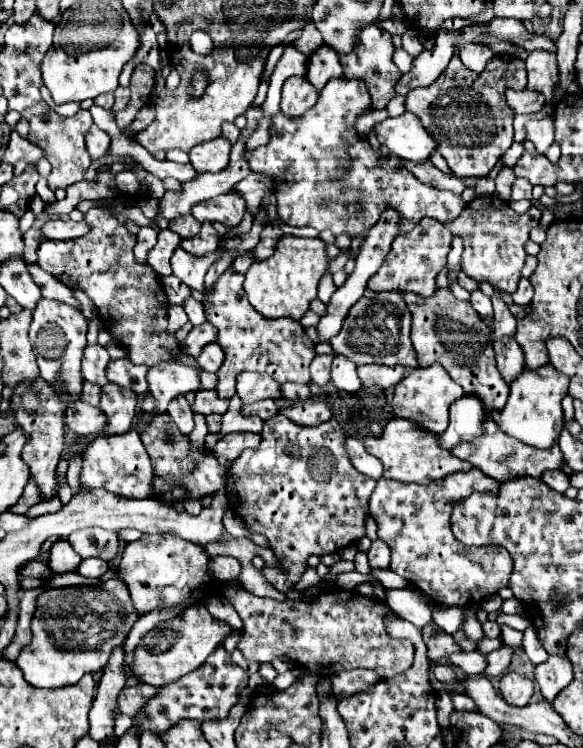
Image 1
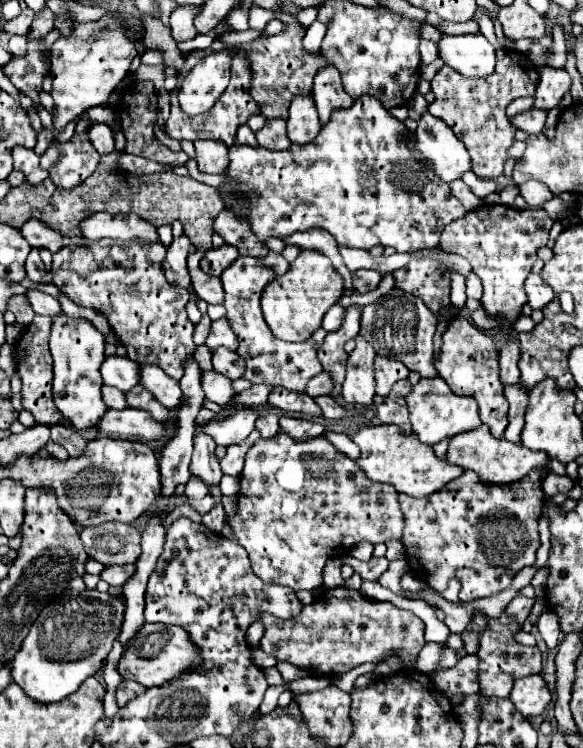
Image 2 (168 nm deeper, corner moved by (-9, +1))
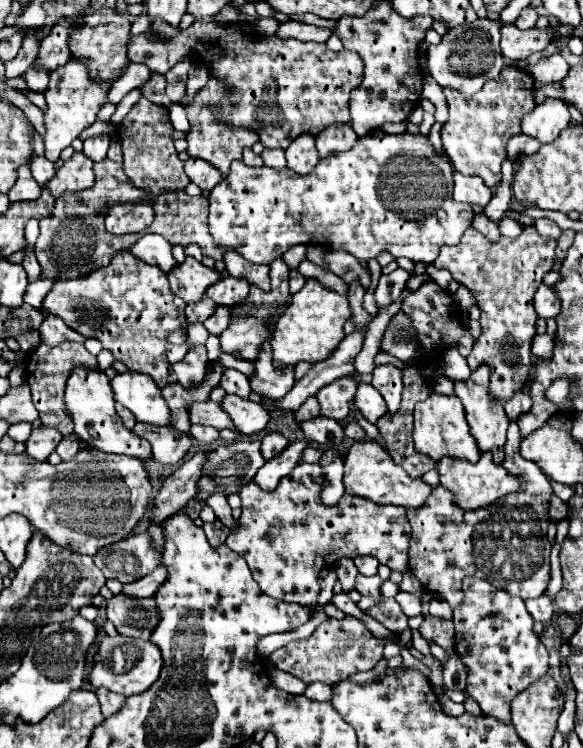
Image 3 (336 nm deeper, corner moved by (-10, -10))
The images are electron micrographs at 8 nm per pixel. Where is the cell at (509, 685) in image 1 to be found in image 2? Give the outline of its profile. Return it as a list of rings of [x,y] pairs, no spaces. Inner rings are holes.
[[[525,676],[515,680],[509,698],[525,718],[531,718],[543,714],[543,710],[551,702],[551,692],[543,676]]]

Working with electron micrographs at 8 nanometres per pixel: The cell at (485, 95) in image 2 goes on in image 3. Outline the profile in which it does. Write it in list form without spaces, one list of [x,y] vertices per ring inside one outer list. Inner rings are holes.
[[[504,67],[497,80],[487,81],[483,88],[473,96],[444,89],[448,103],[448,121],[442,125],[442,143],[446,155],[452,159],[452,165],[462,175],[478,175],[484,179],[486,187],[494,189],[500,185],[500,163],[506,159],[504,147],[508,139],[520,133],[520,119],[536,107],[534,89],[520,87],[520,83],[534,83],[532,75],[516,69]]]

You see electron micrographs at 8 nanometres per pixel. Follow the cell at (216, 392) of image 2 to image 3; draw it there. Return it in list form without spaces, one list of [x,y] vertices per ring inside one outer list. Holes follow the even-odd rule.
[[[224,395],[224,399],[220,401],[220,407],[228,411],[232,423],[242,435],[252,435],[262,431],[270,419],[266,405],[254,403],[250,399],[240,399],[236,395]]]

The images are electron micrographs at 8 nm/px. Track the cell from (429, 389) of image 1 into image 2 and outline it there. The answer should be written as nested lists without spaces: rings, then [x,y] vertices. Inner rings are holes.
[[[441,376],[421,378],[409,392],[407,406],[409,406],[409,420],[413,426],[413,432],[423,444],[429,444],[429,446],[441,442],[443,438],[453,438],[457,434],[463,434],[481,426],[479,408],[475,400],[465,396],[455,396]]]

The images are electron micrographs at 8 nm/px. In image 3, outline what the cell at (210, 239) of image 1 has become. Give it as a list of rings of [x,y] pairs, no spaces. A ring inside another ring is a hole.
[[[226,271],[220,277],[220,283],[212,283],[212,287],[208,287],[206,297],[210,297],[212,301],[216,301],[218,305],[226,305],[232,307],[234,303],[242,301],[248,295],[248,283],[244,283],[244,279],[236,279],[234,275],[226,275]]]

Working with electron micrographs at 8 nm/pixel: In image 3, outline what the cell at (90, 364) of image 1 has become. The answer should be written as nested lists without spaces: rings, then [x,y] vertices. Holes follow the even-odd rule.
[[[118,373],[112,379],[114,399],[122,403],[126,409],[134,413],[134,417],[142,423],[152,425],[168,425],[170,411],[166,401],[160,395],[160,389],[152,381],[152,377],[142,373]]]

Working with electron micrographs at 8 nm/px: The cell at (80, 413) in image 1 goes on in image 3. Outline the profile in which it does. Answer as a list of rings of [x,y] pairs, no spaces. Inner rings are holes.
[[[136,423],[132,433],[140,435],[152,445],[152,459],[158,463],[174,465],[178,463],[190,449],[192,441],[186,433],[176,431],[174,427],[152,427],[148,423]]]

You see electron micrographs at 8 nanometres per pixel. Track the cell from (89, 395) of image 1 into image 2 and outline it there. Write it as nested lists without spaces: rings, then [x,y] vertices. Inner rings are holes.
[[[103,386],[103,400],[113,410],[125,410],[127,408],[127,400],[125,400],[125,396],[117,388]]]

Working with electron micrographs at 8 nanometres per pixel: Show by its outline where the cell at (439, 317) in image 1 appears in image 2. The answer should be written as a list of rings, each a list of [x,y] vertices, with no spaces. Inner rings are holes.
[[[459,316],[451,320],[447,332],[443,334],[443,348],[441,356],[435,360],[435,368],[455,394],[471,396],[477,400],[481,422],[489,426],[495,438],[501,438],[507,428],[507,400],[503,396],[503,384],[499,380],[499,352],[495,342],[479,328],[475,328],[469,320]]]

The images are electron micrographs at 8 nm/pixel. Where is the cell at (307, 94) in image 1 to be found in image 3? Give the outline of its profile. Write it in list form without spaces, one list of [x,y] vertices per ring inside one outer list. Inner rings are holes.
[[[298,135],[286,149],[288,167],[300,175],[306,175],[314,169],[320,155],[316,155],[316,145],[312,135]]]

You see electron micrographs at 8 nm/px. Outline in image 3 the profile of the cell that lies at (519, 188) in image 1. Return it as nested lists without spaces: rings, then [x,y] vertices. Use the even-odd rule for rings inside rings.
[[[536,219],[536,221],[534,221],[534,227],[538,229],[540,235],[552,237],[552,239],[558,239],[560,233],[562,233],[560,227],[558,227],[554,221],[550,221],[550,219]]]

